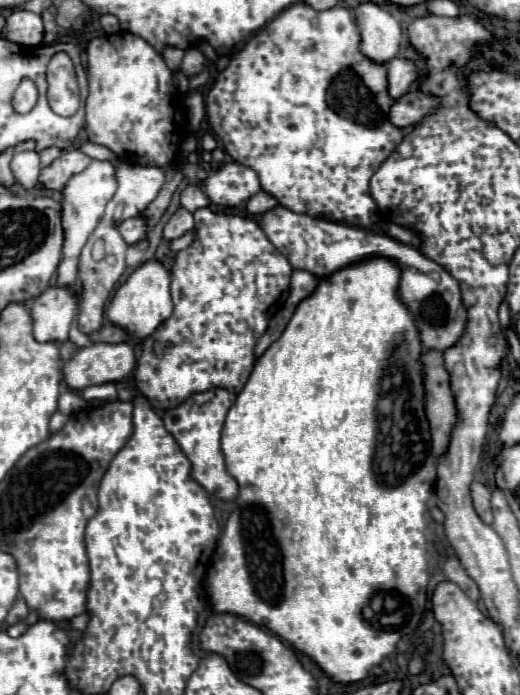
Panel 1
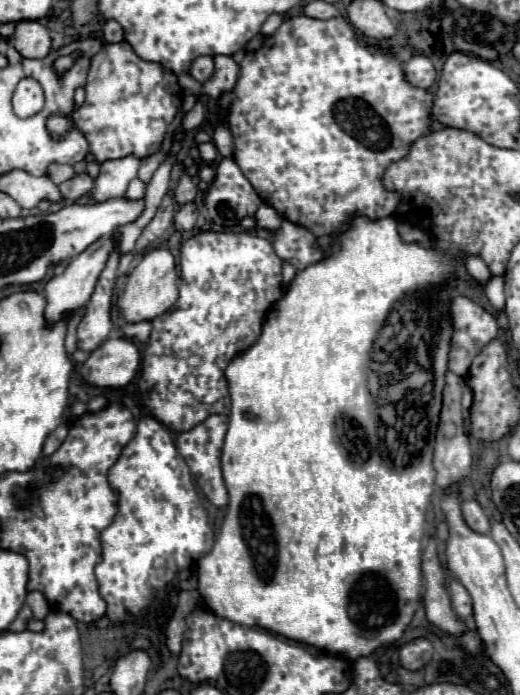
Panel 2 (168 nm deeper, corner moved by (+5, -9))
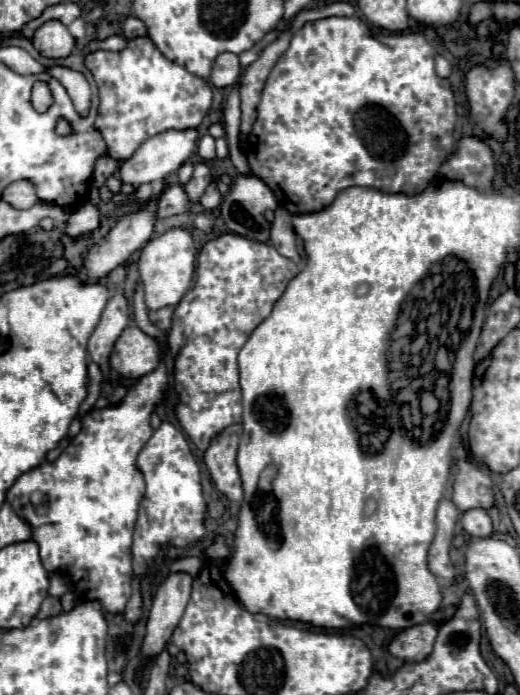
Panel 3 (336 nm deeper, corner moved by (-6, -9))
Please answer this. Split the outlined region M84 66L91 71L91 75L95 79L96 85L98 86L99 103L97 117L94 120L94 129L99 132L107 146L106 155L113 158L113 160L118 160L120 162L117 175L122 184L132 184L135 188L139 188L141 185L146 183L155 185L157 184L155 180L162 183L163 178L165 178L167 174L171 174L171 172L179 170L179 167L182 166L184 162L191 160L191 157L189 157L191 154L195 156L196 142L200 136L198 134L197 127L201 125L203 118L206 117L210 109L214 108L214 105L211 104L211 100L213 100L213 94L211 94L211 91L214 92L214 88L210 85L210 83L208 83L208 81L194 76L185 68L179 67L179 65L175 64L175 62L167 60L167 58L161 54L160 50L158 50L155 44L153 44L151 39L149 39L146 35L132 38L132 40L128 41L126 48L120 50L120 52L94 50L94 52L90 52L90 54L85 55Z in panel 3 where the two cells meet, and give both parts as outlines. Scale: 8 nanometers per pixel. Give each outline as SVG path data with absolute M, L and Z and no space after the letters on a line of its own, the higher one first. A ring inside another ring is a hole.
M146 35L132 38L132 40L128 41L126 48L120 50L120 52L94 50L94 52L90 52L90 54L85 55L84 66L86 66L89 71L91 71L91 75L95 79L96 85L98 86L99 103L97 117L94 120L94 129L99 132L107 146L106 155L113 158L113 160L118 160L120 163L131 158L131 155L136 152L137 148L139 148L139 146L143 144L145 140L155 136L156 134L161 134L161 132L166 131L183 131L188 130L188 128L197 129L197 127L201 125L203 118L205 118L209 113L210 109L214 108L214 105L211 104L211 100L213 100L213 94L211 94L211 91L214 92L212 85L210 85L208 81L194 76L185 68L179 67L179 65L175 64L175 62L167 60L167 58L161 54L160 50L158 50L155 44L153 44L151 39L149 39Z
M188 128L183 131L166 131L161 134L156 134L148 138L137 148L136 152L131 155L131 158L124 160L118 166L117 175L122 184L132 184L135 188L139 188L146 183L157 184L163 182L163 178L171 172L179 170L179 167L186 161L191 160L191 154L195 156L196 142L199 134L197 129Z

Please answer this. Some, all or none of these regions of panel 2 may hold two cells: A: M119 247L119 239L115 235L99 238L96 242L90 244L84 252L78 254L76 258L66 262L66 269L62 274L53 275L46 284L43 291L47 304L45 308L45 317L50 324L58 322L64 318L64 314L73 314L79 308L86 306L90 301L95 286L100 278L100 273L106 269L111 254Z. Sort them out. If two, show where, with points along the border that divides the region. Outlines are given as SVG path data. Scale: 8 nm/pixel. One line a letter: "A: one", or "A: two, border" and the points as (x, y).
A: one

